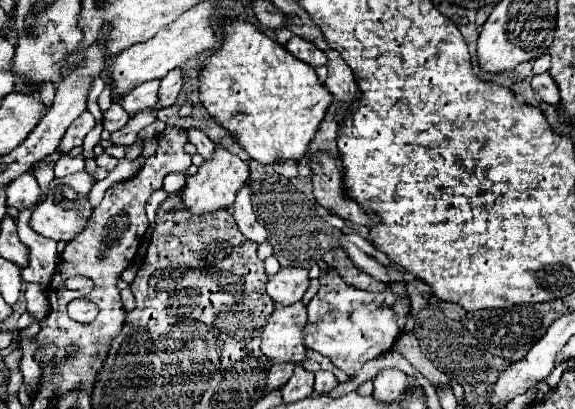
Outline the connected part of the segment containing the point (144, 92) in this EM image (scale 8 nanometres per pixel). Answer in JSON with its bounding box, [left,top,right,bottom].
[120,79,158,115]

